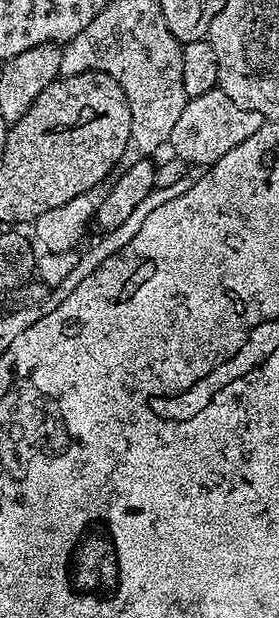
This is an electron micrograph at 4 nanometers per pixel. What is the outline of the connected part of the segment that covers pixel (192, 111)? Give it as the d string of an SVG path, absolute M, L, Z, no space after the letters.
M216 87L208 90L208 94L187 99L184 110L180 110L180 119L176 121L176 126L172 126L168 144L169 147L174 147L173 155L188 166L209 166L224 158L228 150L236 150L236 146L244 142L244 138L252 138L252 134L260 130L263 122L263 116L252 110L244 110L244 106L236 106L236 102L228 98L228 94Z

